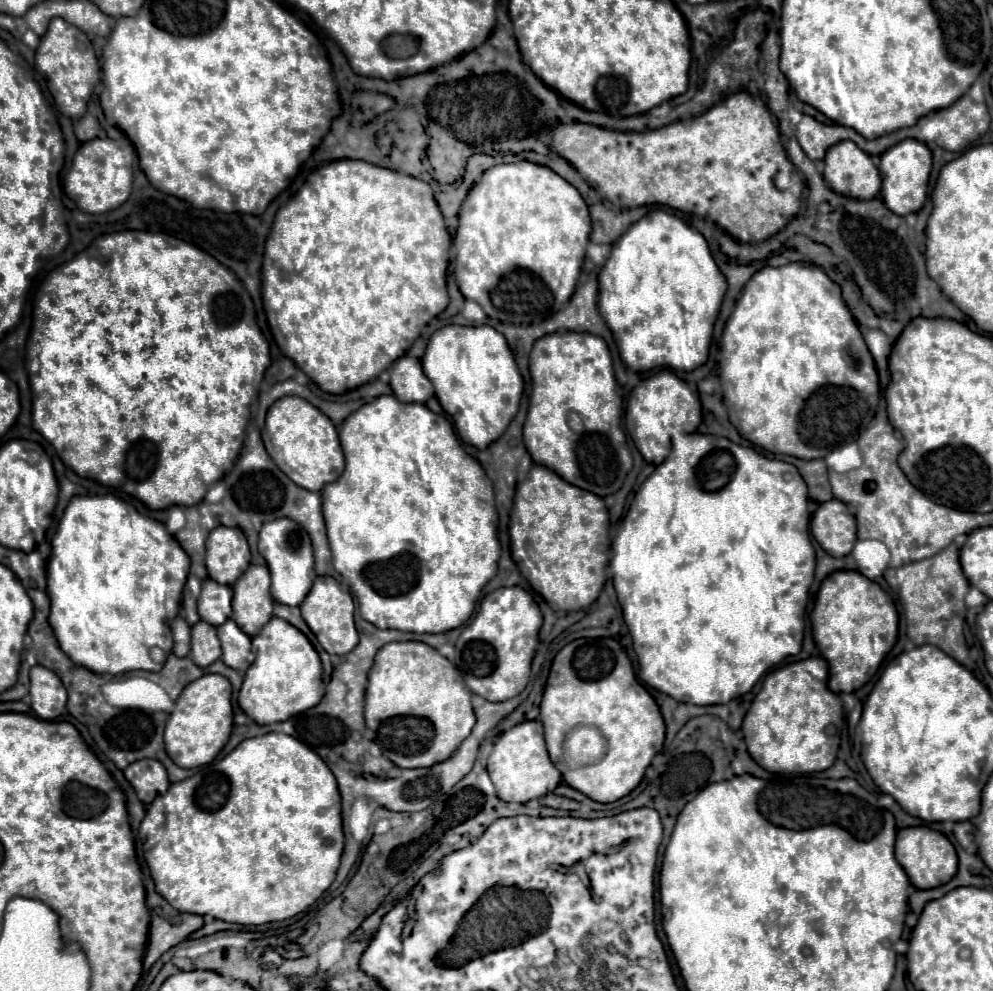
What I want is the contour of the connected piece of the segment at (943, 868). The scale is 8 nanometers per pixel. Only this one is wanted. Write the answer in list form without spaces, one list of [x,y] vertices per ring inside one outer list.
[[[928,826],[898,830],[898,834],[896,834],[896,860],[900,862],[900,866],[908,874],[910,882],[920,890],[936,888],[936,886],[950,882],[958,870],[958,856],[956,856],[952,842],[944,834],[940,834]]]

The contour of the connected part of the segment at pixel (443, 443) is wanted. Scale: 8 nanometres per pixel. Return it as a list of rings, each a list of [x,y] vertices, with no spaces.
[[[380,396],[374,402],[368,402],[356,412],[352,412],[342,424],[340,444],[346,456],[346,468],[336,482],[330,482],[322,488],[322,508],[324,508],[324,520],[326,520],[334,568],[342,574],[342,578],[350,586],[350,592],[358,598],[360,616],[372,622],[376,628],[396,628],[402,632],[416,632],[416,634],[424,634],[424,632],[438,634],[462,626],[472,616],[482,586],[490,578],[494,578],[500,558],[500,544],[496,538],[498,514],[494,506],[492,482],[482,470],[480,462],[462,450],[454,434],[454,428],[446,420],[446,416],[434,414],[424,404],[404,404],[396,396]]]

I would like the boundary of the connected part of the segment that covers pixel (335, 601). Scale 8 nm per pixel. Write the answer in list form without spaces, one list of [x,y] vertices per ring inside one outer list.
[[[318,576],[306,600],[302,602],[300,610],[302,610],[302,618],[306,620],[306,624],[316,634],[318,642],[328,654],[344,656],[358,644],[358,632],[354,626],[354,600],[350,592],[344,592],[334,578]]]

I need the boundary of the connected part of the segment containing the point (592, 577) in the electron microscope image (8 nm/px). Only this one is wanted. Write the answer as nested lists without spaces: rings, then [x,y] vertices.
[[[534,464],[516,488],[514,508],[510,512],[510,540],[512,560],[520,574],[552,610],[582,610],[598,598],[606,580],[604,574],[610,552],[608,512],[600,496],[564,482],[546,466]]]

